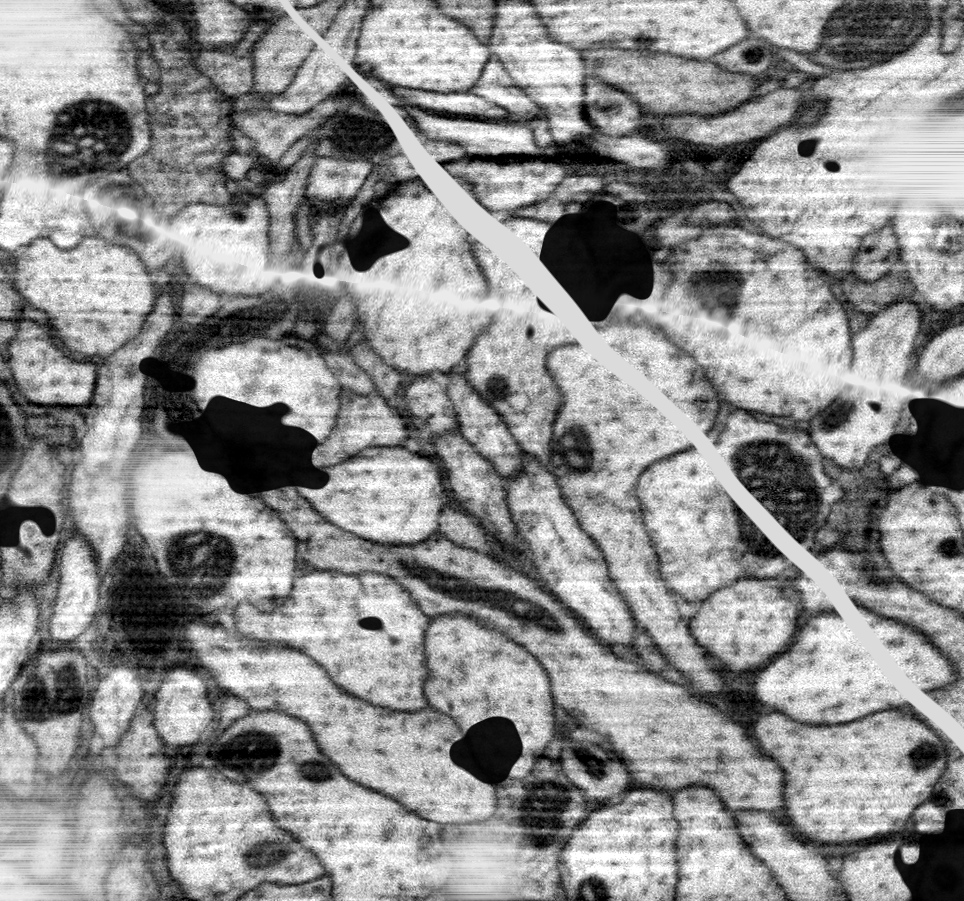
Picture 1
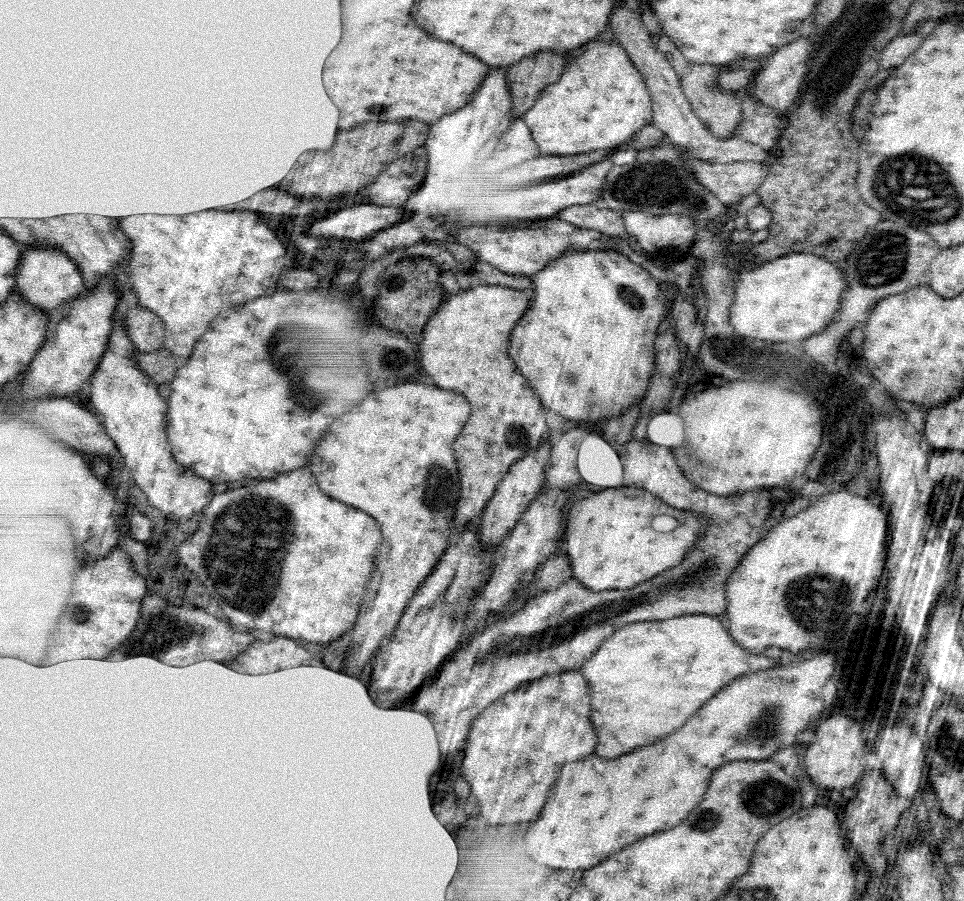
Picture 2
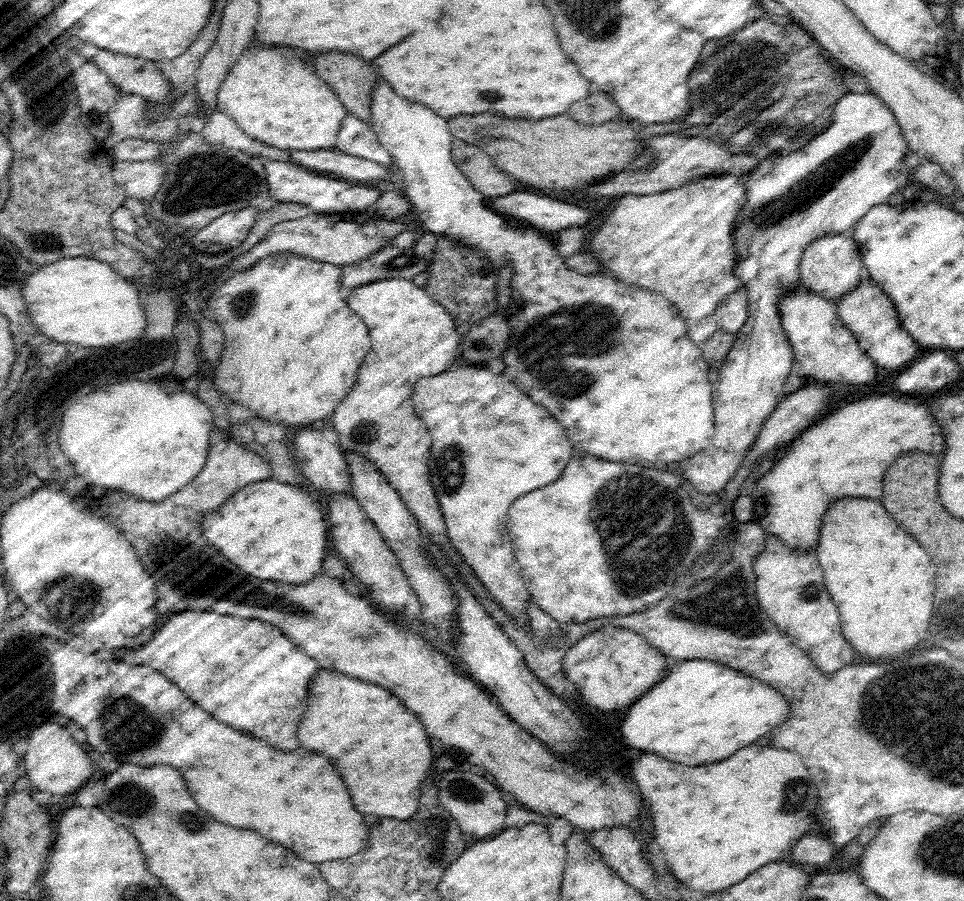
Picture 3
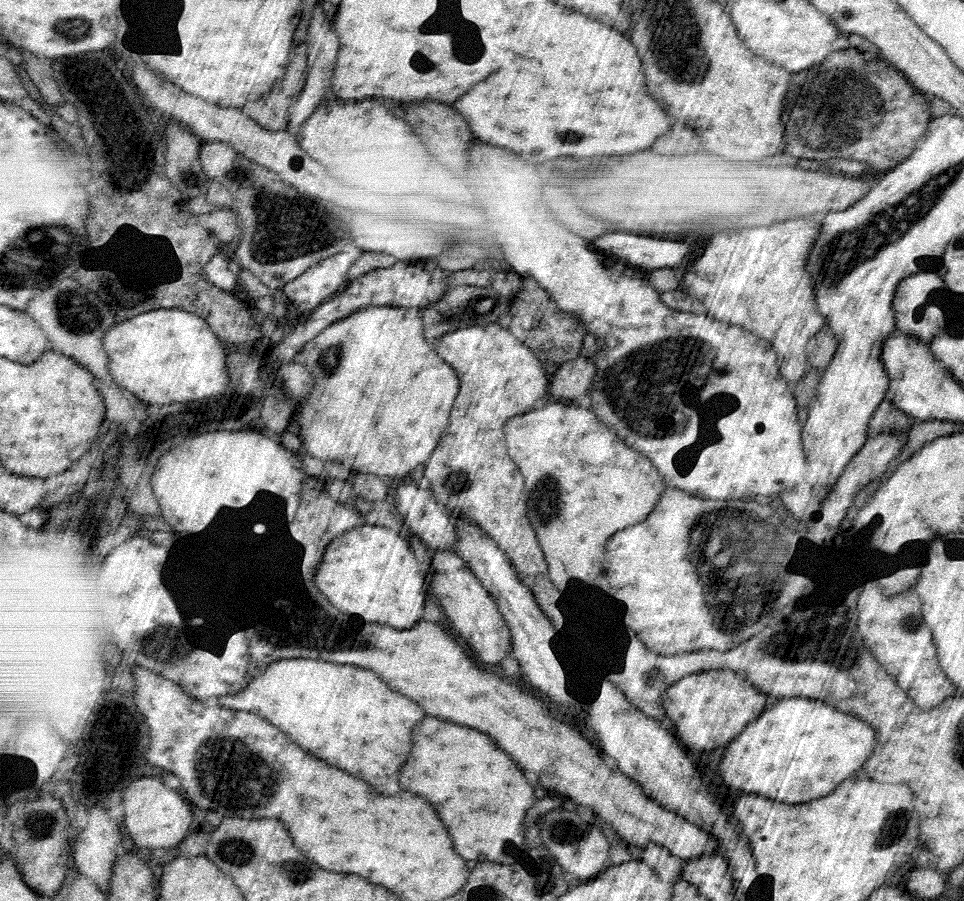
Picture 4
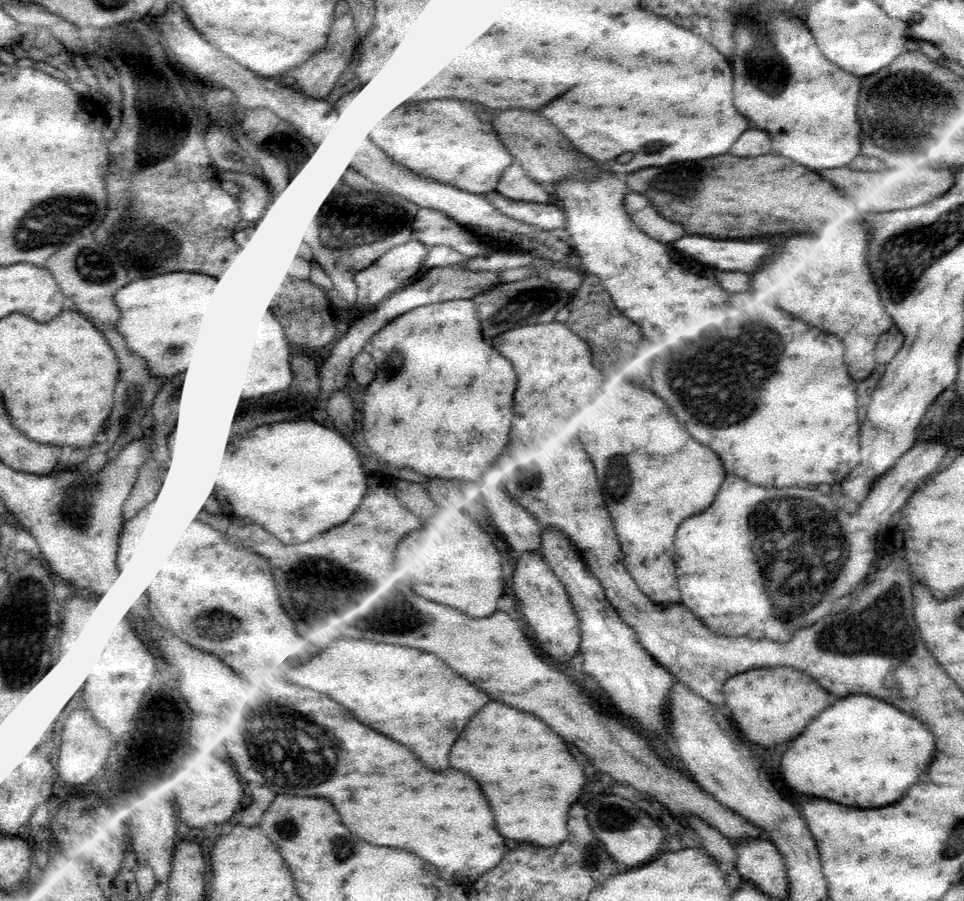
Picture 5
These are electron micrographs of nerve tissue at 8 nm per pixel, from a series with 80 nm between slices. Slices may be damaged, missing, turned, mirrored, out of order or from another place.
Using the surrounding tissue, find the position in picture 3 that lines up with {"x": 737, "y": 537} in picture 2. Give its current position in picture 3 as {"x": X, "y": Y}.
{"x": 151, "y": 535}

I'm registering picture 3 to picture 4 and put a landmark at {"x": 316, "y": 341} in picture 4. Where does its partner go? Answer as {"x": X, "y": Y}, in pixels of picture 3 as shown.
{"x": 225, "y": 296}

